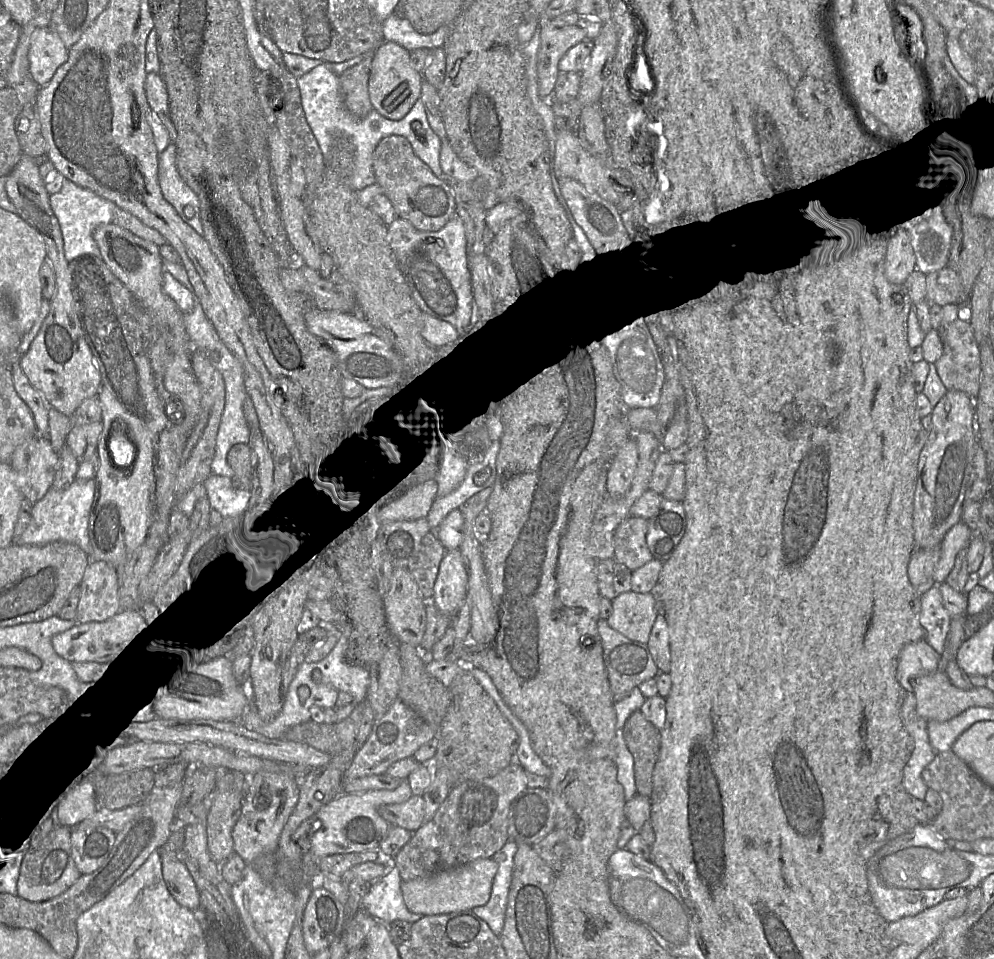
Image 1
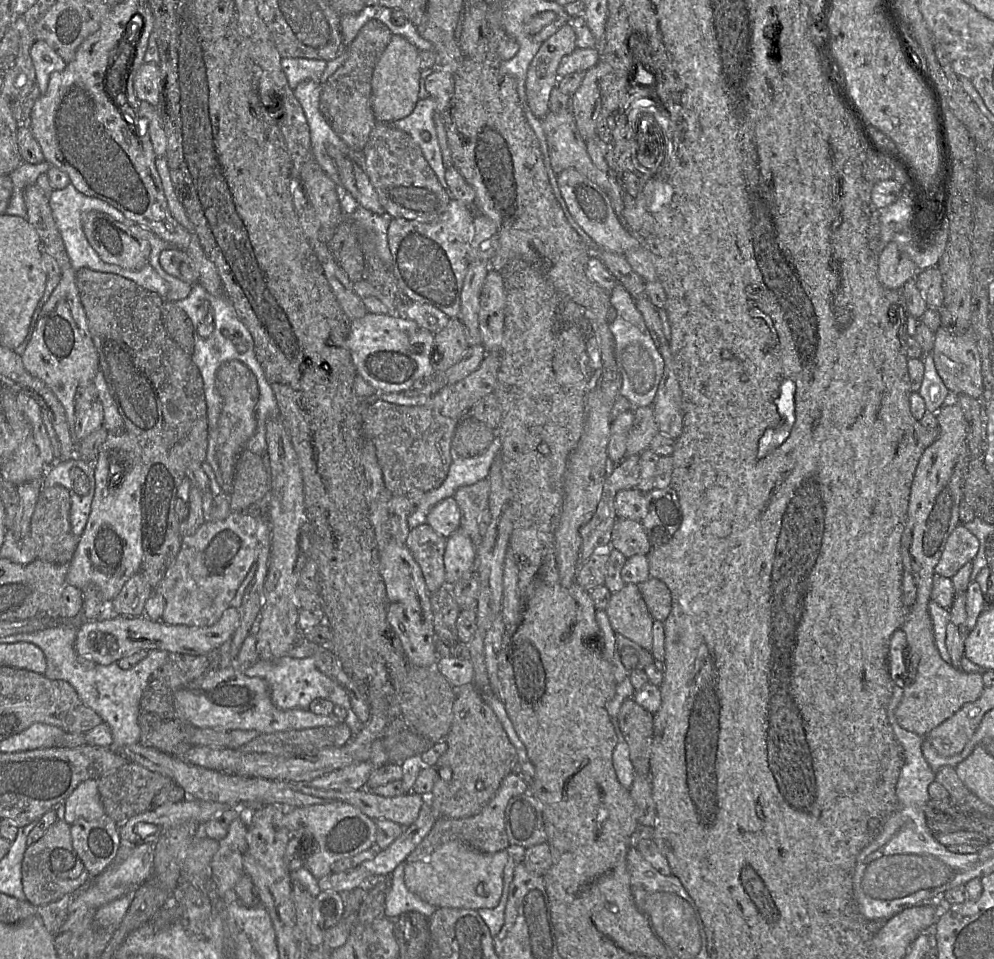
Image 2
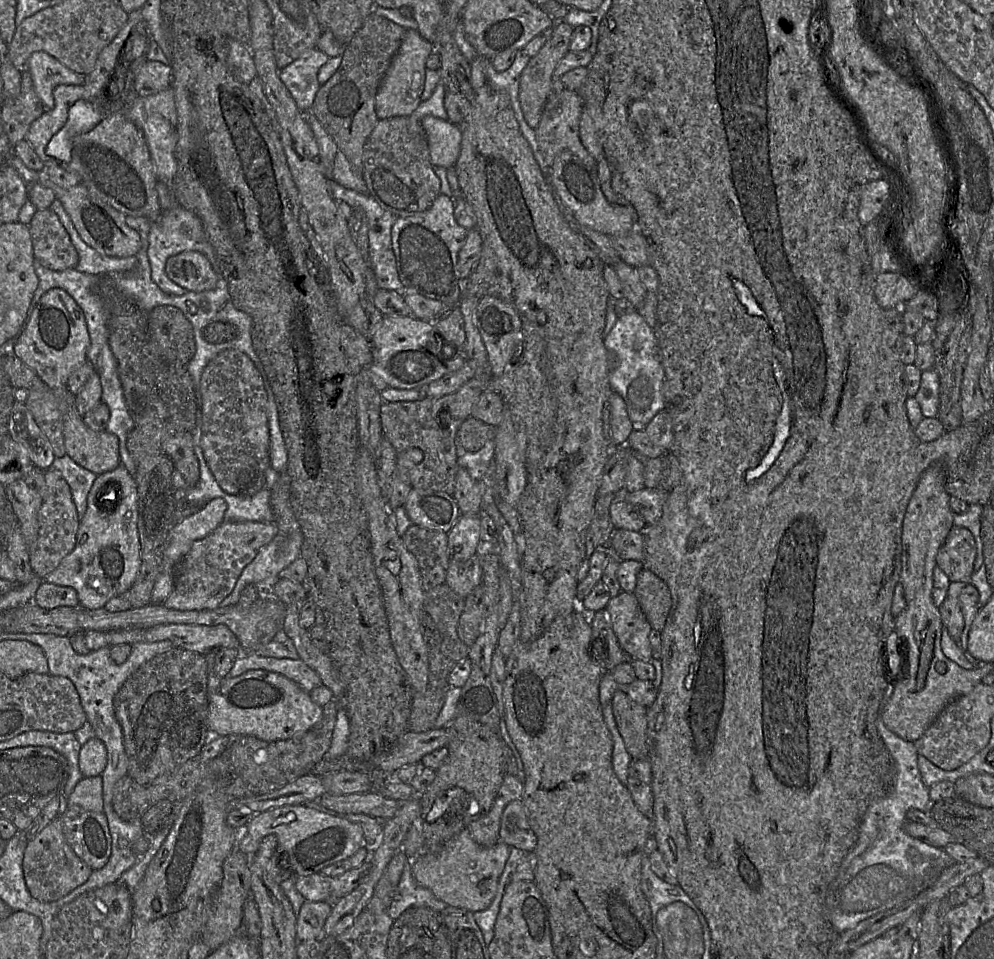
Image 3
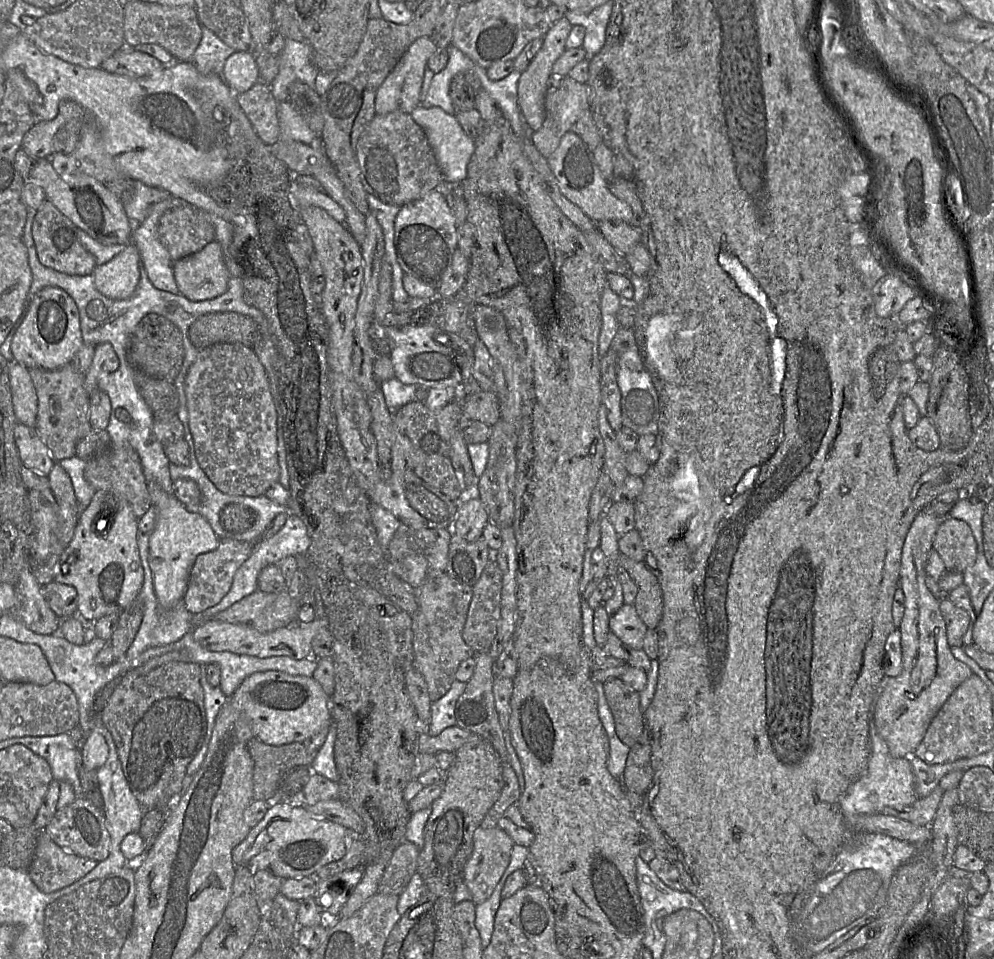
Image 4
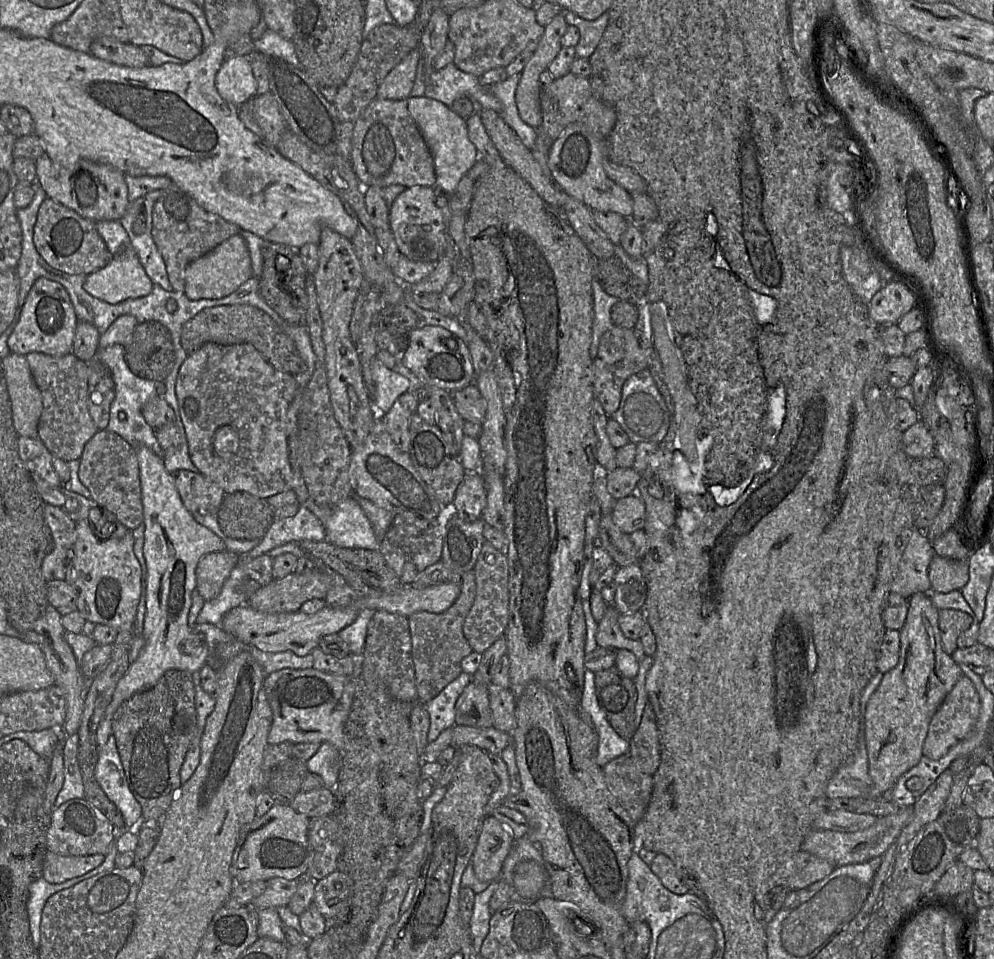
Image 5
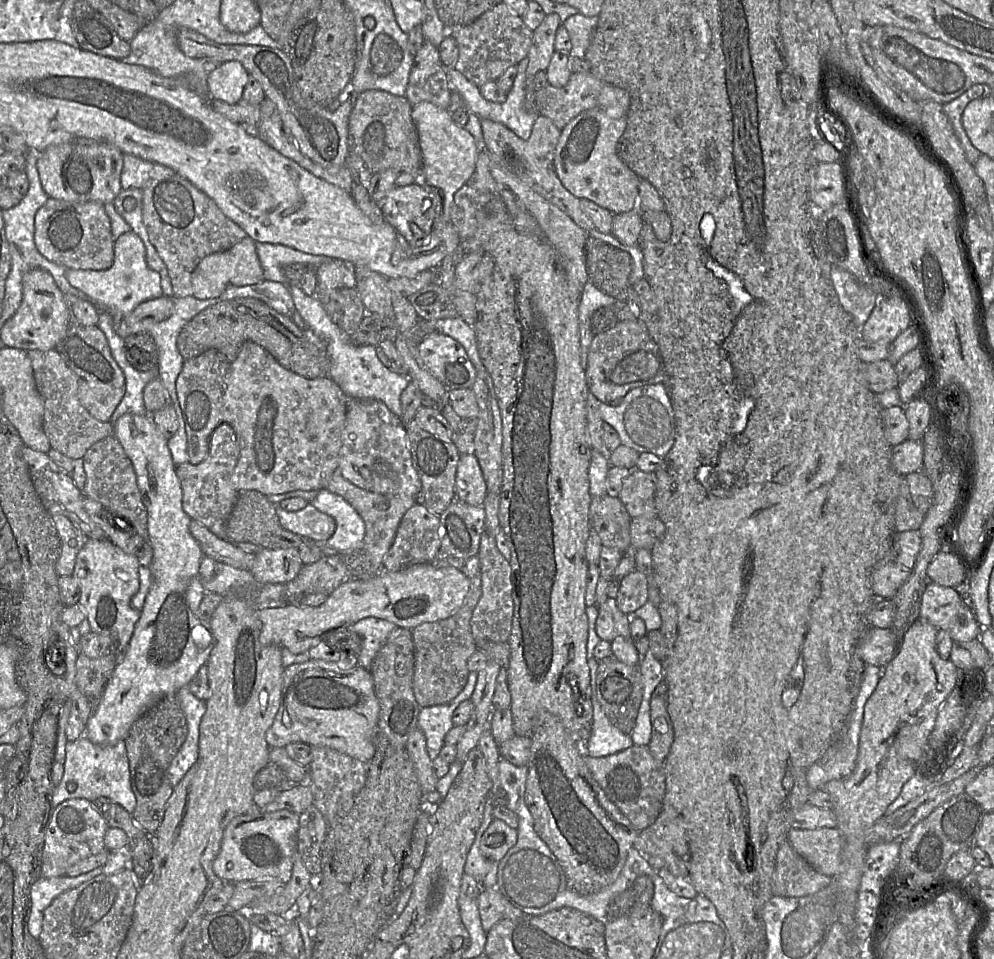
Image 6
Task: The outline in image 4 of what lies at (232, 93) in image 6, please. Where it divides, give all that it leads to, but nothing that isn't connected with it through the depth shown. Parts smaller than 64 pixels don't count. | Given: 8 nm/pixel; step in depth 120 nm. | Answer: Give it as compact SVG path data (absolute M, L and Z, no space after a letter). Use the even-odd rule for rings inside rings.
M235 52L227 58L223 69L223 80L236 94L241 94L259 82L255 55Z

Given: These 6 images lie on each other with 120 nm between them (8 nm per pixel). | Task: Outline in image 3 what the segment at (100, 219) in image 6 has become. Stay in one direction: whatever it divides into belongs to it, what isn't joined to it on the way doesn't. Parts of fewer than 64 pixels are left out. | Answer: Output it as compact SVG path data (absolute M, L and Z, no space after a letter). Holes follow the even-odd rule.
M50 209L37 210L29 224L35 259L52 271L74 268L78 253L58 216Z

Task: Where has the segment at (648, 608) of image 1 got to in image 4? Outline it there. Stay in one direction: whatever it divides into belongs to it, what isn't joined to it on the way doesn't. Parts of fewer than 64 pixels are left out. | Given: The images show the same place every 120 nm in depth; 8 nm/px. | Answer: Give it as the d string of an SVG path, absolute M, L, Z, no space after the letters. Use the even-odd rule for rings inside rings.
M623 604L610 616L610 631L633 649L643 649L648 627L640 618L634 604Z

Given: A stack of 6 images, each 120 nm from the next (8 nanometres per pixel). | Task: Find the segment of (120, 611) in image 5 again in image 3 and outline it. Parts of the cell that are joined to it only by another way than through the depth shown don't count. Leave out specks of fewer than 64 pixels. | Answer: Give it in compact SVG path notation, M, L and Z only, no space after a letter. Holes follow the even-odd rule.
M120 464L120 465L119 465L119 466L118 466L118 467L117 467L117 468L116 468L116 469L115 469L115 470L113 470L113 471L109 471L109 472L106 472L106 473L102 473L102 474L100 474L100 475L98 475L98 477L97 477L97 479L96 479L96 480L95 480L95 482L94 482L94 484L93 484L93 486L92 486L92 488L91 488L91 490L90 490L90 492L89 492L89 494L88 494L88 498L87 498L87 509L86 509L86 512L85 512L85 514L84 514L84 516L83 516L83 517L82 517L82 519L81 519L81 521L80 521L80 526L79 526L79 529L78 529L78 533L77 533L77 543L76 543L76 546L75 546L75 548L74 548L74 549L73 549L73 550L72 550L72 552L70 552L70 553L69 553L69 554L68 554L68 555L67 555L67 556L66 556L66 557L65 557L65 558L64 558L64 559L63 559L63 560L62 560L62 561L61 561L61 563L60 563L60 564L59 564L59 566L58 566L58 567L57 567L57 568L56 568L56 569L55 569L55 570L54 570L54 571L53 571L53 572L51 572L51 573L50 573L50 574L48 574L48 575L47 575L47 577L46 577L46 578L45 578L45 581L46 581L46 582L48 582L48 583L53 583L53 584L56 584L56 585L60 585L60 586L70 586L70 587L73 587L73 588L74 588L74 589L75 589L75 590L76 590L76 591L77 591L77 593L78 593L78 597L79 597L79 602L80 602L80 605L81 605L81 606L83 606L83 607L85 607L85 608L88 608L88 609L99 609L99 608L104 608L104 607L105 607L105 605L106 605L106 603L107 603L107 602L108 602L108 601L109 601L109 600L111 600L111 599L112 599L112 598L113 598L113 597L115 597L115 596L117 596L117 595L120 595L120 594L122 594L122 593L124 593L124 592L126 592L126 591L128 591L128 590L130 590L130 588L131 588L131 587L132 587L132 585L133 585L133 583L134 583L134 582L135 582L135 580L136 580L136 577L137 577L137 575L138 575L138 573L139 573L139 571L140 571L140 567L141 567L141 543L140 543L140 539L139 539L139 533L138 533L138 486L137 486L137 483L136 483L136 480L135 480L135 478L134 478L134 476L133 476L133 475L132 475L132 474L131 474L131 473L130 473L130 472L129 472L129 470L128 470L128 469L127 469L127 468L126 468L126 467L125 467L125 466L123 466L123 465L122 465L122 464ZM106 498L108 498L108 503L107 503L107 502L106 502ZM114 499L115 499L115 500L116 500L116 501L117 501L117 502L118 502L118 504L117 504L117 505L116 505L116 507L115 507L115 501L114 501ZM103 500L104 500L104 501L103 501ZM102 501L103 501L103 503L104 503L104 504L107 504L107 505L111 505L111 507L110 507L110 508L114 508L114 507L115 507L115 508L114 508L114 509L113 509L113 510L107 510L107 509L102 509L102 508L101 508L101 504L102 504Z

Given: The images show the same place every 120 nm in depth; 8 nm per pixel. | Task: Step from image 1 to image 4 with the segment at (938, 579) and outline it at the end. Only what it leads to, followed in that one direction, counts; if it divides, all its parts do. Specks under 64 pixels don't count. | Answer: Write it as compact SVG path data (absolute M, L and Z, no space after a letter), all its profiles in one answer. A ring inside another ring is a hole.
M948 516L941 519L934 536L933 549L949 572L963 573L973 565L977 556L976 541L969 525Z

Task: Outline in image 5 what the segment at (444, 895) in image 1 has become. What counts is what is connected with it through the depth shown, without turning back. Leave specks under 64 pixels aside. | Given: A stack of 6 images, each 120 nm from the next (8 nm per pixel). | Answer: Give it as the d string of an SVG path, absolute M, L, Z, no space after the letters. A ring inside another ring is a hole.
M486 815L471 863L481 882L492 882L501 874L503 863L515 840L509 829L493 815Z

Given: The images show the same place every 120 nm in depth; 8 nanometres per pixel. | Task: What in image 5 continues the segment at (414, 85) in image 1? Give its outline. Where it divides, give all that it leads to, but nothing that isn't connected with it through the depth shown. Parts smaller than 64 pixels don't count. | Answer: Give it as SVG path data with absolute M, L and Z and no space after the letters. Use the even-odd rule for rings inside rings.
M417 47L396 65L381 83L377 98L408 100L411 97L421 56L421 49Z

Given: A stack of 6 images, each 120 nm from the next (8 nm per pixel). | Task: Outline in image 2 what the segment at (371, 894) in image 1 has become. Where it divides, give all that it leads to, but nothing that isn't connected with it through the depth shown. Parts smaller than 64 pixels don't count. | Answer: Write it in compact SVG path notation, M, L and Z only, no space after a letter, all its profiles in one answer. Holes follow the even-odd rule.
M405 862L399 863L391 873L385 898L384 917L397 918L405 912L418 912L429 918L437 907L410 892L404 883Z

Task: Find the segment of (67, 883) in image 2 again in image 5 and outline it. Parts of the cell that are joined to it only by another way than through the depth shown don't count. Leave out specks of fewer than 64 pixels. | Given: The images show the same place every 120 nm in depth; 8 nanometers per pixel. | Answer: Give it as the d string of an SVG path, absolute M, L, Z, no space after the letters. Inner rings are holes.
M46 851L42 878L52 884L63 883L81 876L99 866L105 858L102 854L87 856L64 856Z

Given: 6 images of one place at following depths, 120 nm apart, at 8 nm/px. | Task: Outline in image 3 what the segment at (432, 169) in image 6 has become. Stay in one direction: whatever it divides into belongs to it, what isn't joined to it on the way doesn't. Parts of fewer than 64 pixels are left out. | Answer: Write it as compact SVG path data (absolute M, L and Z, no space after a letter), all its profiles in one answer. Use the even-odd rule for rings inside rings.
M432 115L425 116L421 125L427 136L433 166L454 167L461 150L460 127Z

